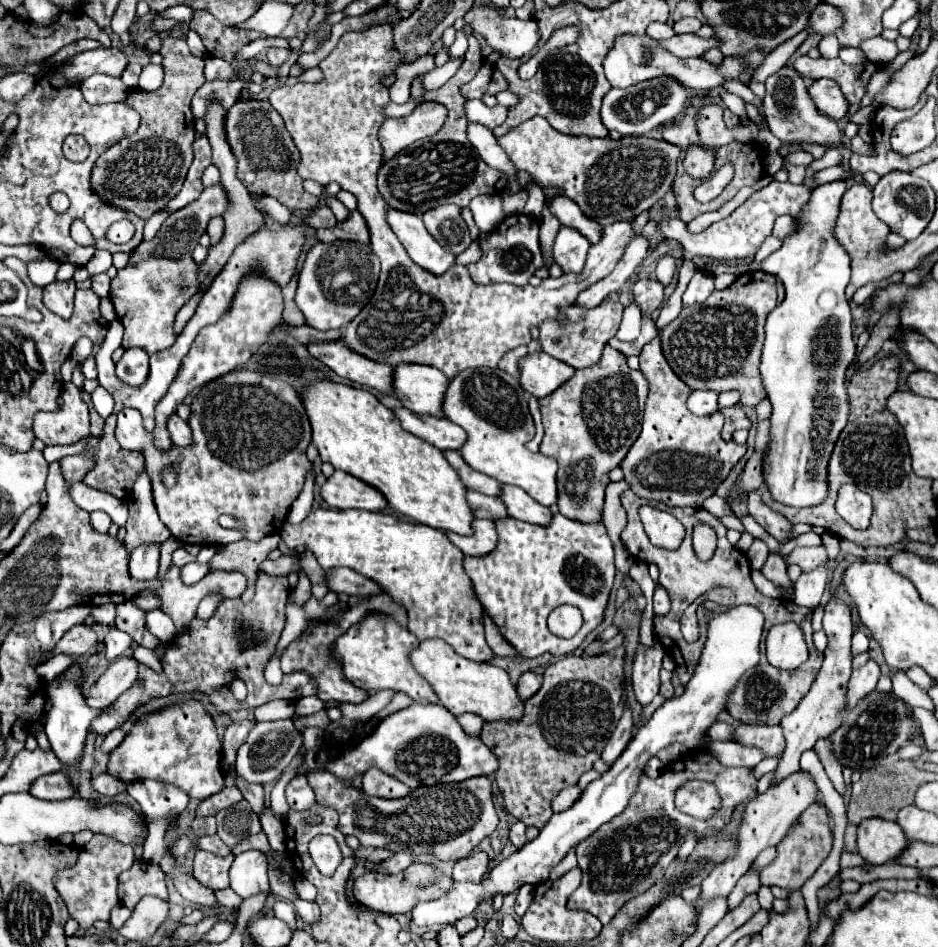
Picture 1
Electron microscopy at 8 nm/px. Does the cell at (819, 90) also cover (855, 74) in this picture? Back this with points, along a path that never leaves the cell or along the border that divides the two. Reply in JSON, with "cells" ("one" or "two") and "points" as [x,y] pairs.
{"cells":"two","points":[[815,80],[820,80],[823,78],[833,79],[840,86],[840,89],[842,90],[844,97],[849,101],[849,104]]}

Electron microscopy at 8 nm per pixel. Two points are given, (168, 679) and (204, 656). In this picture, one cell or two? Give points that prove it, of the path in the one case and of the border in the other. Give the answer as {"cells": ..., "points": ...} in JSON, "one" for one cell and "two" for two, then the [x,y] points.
{"cells":"one","points":[[190,677]]}

